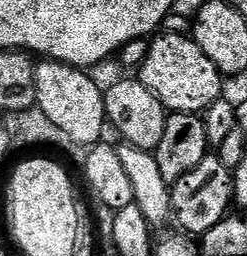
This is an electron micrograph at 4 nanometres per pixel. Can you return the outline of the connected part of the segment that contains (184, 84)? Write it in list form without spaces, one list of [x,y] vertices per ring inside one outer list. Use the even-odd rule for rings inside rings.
[[[159,33],[147,44],[147,55],[137,68],[137,78],[145,85],[145,89],[153,92],[163,102],[168,112],[202,113],[209,105],[224,98],[223,83],[225,77],[201,53],[194,38],[183,35],[163,35]]]

